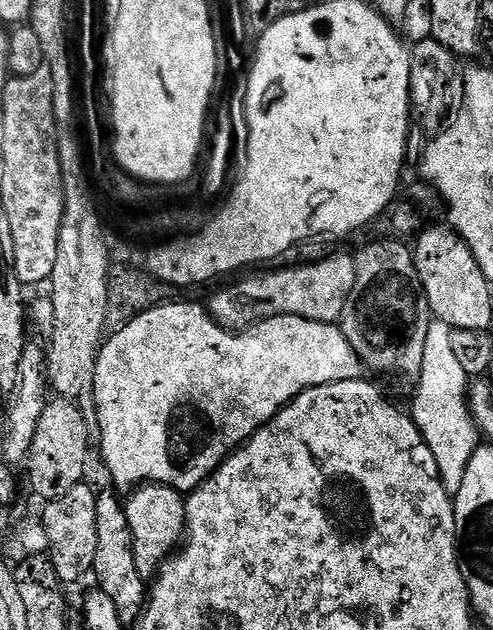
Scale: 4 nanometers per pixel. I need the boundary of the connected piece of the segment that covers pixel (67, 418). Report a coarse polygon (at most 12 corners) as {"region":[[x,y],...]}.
{"region":[[47,400],[28,458],[43,502],[84,481],[87,416]]}

